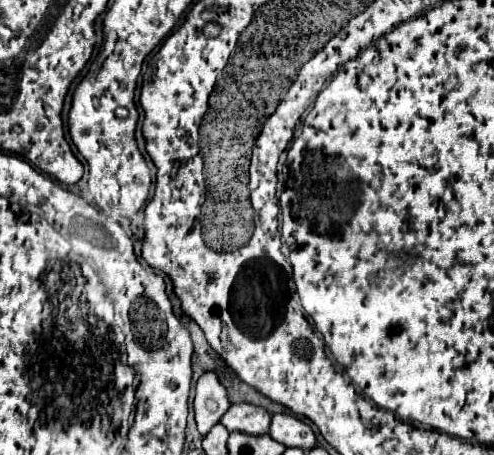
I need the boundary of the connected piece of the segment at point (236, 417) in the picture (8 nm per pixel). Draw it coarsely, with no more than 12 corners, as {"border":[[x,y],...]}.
{"border":[[249,402],[231,404],[227,430],[267,434],[271,414]]}

